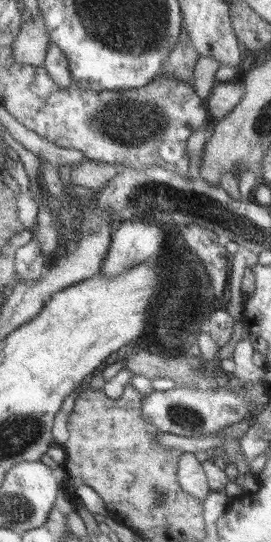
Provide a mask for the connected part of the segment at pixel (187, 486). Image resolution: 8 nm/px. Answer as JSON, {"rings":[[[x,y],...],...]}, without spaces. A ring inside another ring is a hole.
{"rings":[[[182,453],[180,456],[178,480],[185,492],[199,500],[212,491],[202,463],[194,453]]]}

